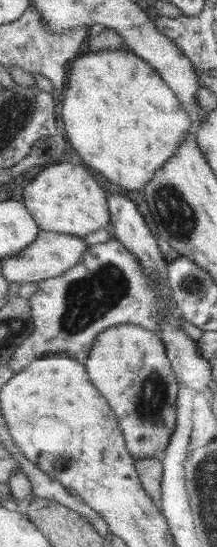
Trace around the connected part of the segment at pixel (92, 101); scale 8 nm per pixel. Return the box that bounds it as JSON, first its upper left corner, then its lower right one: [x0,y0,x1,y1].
[63,46,196,191]

